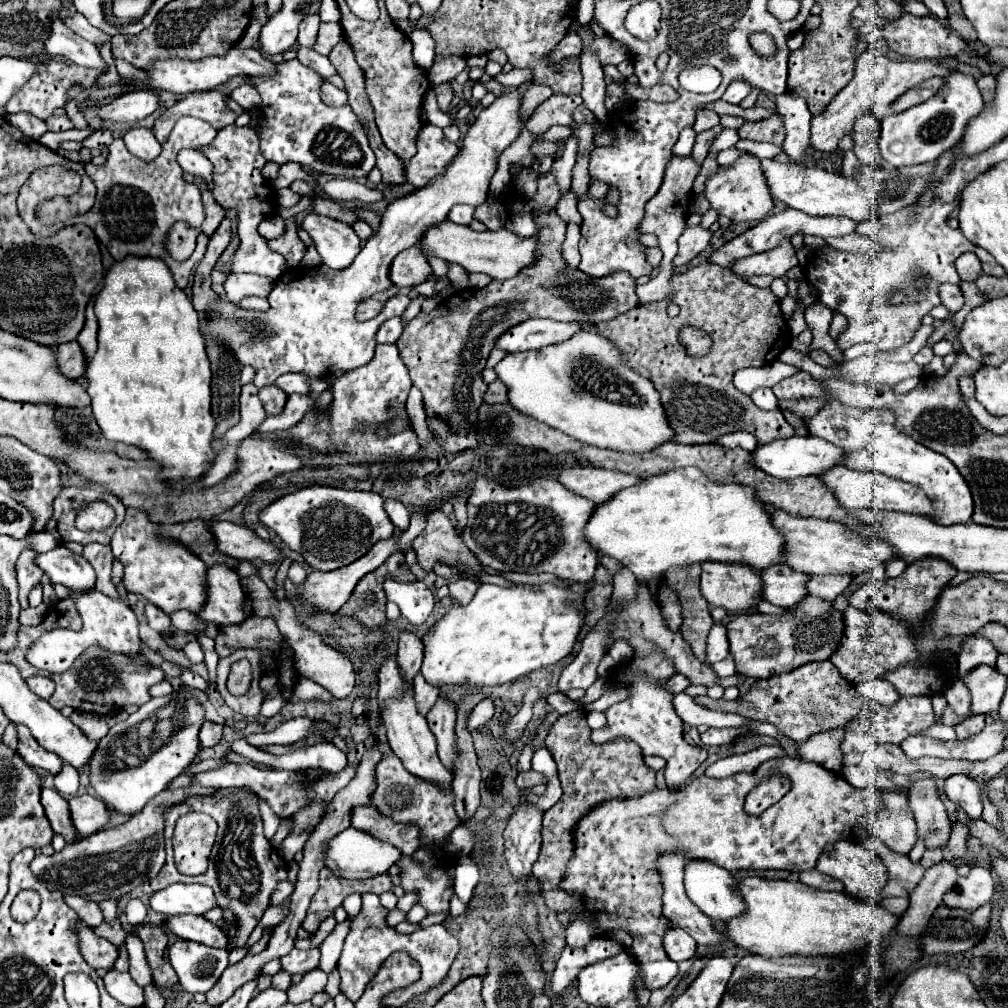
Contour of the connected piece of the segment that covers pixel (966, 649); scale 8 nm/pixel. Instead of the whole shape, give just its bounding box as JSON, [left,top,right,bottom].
[958,634,996,676]

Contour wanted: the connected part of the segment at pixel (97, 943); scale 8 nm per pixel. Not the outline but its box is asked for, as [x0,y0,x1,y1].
[78,924,118,970]

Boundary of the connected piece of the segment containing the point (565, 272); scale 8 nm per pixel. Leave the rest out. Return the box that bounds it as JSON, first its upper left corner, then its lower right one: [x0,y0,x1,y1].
[400,210,638,454]

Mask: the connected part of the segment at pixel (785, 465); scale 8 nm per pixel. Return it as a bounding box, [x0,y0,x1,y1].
[750,436,842,480]

